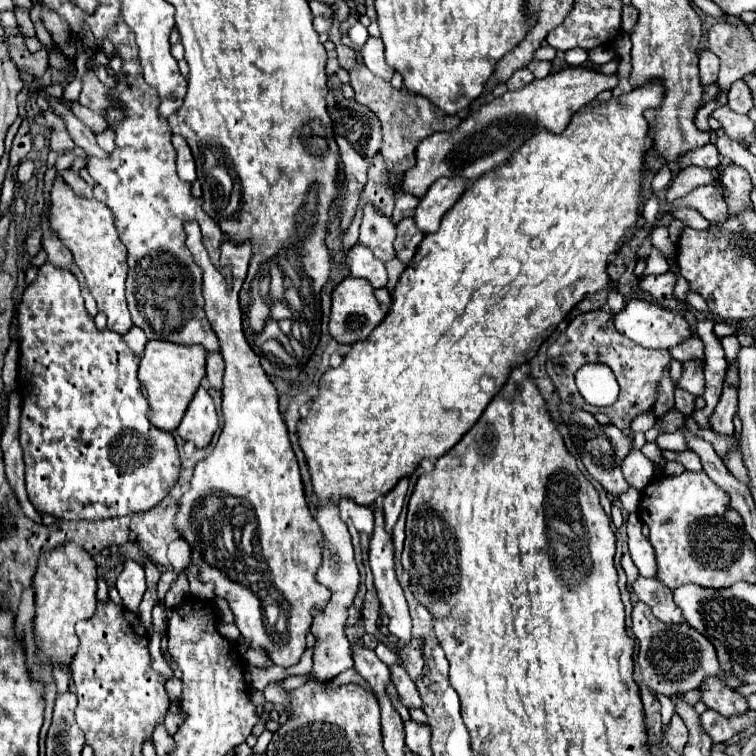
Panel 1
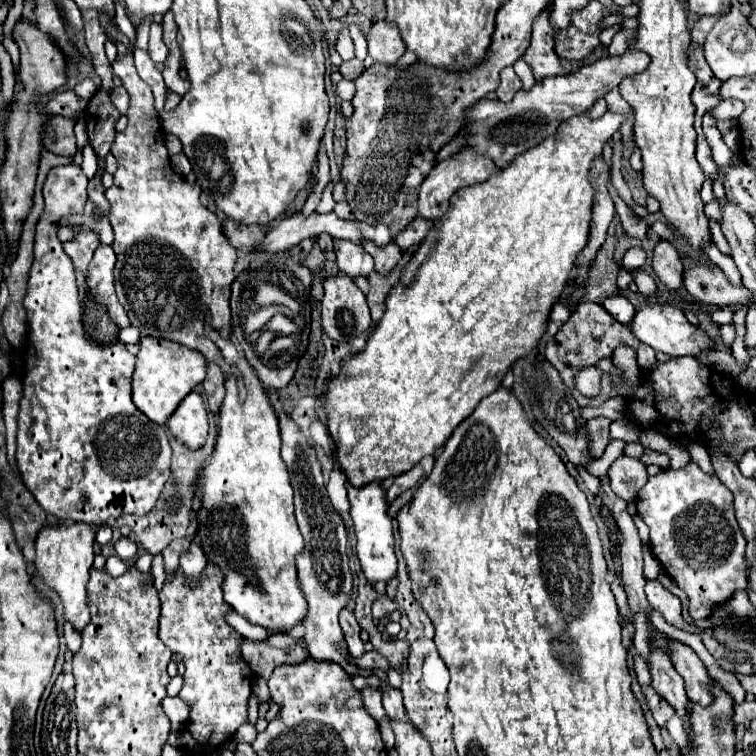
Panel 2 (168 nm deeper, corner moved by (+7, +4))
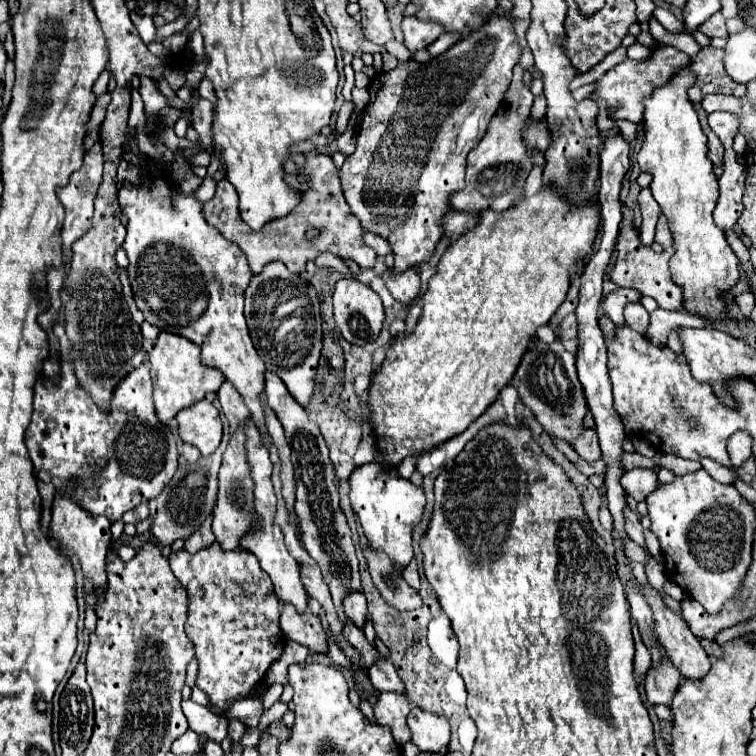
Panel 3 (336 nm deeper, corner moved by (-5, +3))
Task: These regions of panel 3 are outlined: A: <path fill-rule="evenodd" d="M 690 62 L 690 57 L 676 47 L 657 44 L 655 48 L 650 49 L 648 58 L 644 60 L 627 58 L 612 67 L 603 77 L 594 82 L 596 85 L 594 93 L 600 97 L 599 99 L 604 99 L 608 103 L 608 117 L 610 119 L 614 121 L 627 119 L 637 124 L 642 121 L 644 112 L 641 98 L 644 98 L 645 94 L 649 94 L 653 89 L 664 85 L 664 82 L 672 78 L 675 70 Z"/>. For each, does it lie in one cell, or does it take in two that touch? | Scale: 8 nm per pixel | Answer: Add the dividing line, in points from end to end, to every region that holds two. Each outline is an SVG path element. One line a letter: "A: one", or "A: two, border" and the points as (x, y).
A: one

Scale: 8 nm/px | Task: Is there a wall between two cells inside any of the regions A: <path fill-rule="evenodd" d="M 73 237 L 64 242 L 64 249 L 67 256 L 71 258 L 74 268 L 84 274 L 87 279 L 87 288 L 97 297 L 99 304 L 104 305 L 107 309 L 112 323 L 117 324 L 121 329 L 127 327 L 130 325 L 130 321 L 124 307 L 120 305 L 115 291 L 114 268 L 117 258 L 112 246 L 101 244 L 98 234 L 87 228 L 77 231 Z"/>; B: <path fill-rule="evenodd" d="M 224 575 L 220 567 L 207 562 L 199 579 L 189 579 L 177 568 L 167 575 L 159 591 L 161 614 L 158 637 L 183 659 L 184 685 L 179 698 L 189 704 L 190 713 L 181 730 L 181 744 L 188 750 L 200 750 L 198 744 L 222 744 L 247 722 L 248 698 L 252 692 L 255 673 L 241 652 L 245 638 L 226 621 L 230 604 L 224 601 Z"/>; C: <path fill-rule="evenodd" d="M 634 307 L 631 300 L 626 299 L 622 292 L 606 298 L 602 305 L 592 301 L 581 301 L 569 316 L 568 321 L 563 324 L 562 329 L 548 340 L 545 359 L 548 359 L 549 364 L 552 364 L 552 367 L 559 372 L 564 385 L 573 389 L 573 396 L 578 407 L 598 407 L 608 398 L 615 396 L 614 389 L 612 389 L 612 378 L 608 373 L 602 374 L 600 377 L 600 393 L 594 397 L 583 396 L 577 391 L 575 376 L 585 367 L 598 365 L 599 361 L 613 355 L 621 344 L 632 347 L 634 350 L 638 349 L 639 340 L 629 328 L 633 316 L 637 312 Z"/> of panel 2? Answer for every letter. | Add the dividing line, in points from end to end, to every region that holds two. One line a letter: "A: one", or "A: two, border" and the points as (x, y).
A: two, border (100, 243), (92, 252), (91, 259), (87, 265), (86, 277)
B: one
C: two, border (602, 305), (614, 319), (628, 326)

